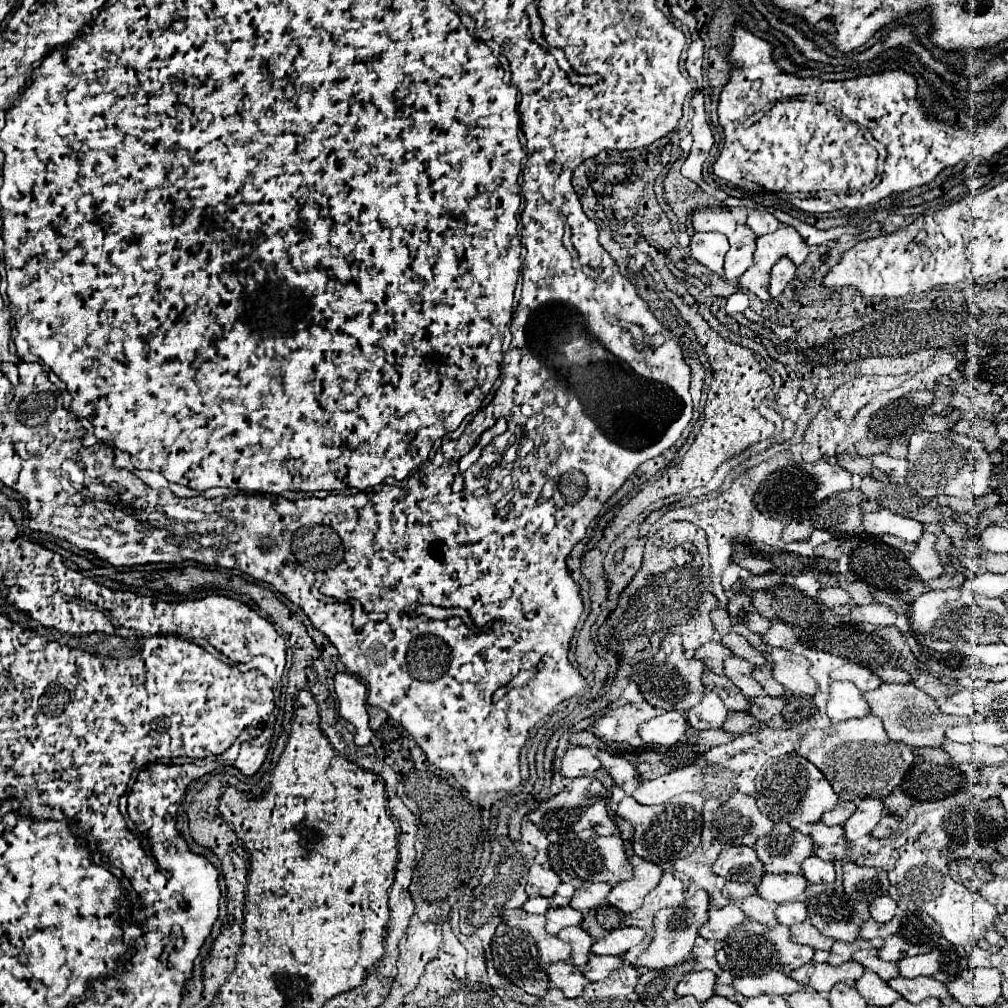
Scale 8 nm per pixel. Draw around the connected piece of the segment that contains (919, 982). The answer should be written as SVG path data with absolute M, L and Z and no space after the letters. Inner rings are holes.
M893 977L887 981L887 985L899 995L911 1003L919 1003L927 997L937 997L937 999L947 999L951 997L949 991L945 991L945 985L933 977L917 977L917 979L905 979L905 977Z

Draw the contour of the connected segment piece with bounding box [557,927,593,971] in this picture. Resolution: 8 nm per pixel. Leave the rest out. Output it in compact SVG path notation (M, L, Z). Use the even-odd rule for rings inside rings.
M565 927L557 937L563 939L563 941L567 941L571 945L571 949L573 949L571 963L579 971L583 971L585 963L589 961L589 947L593 945L593 939L581 927Z

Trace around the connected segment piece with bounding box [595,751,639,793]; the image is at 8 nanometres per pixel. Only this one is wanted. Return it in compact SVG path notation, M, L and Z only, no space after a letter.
M597 751L597 759L601 761L601 767L613 777L613 781L627 793L635 791L639 781L635 777L635 767L621 755L609 755L607 751Z

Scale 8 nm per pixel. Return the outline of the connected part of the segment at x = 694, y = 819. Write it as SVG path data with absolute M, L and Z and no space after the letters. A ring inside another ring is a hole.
M681 793L663 805L651 807L639 805L633 797L623 797L615 813L633 825L633 853L645 861L659 865L665 859L683 859L693 853L701 841L701 809L703 799L697 793Z

